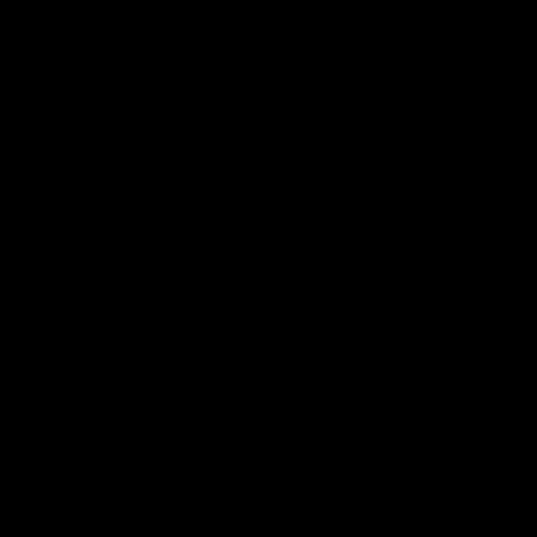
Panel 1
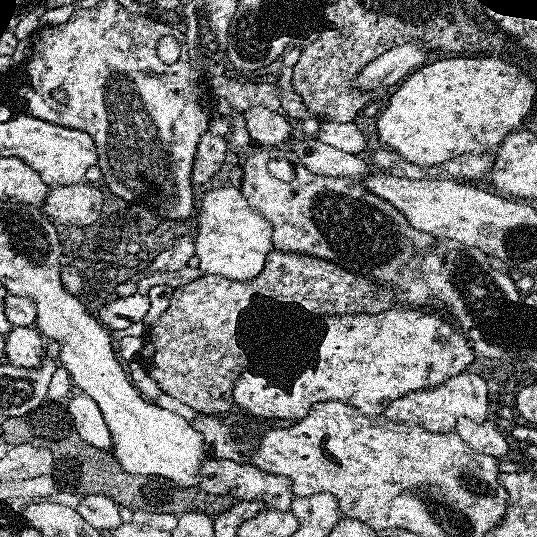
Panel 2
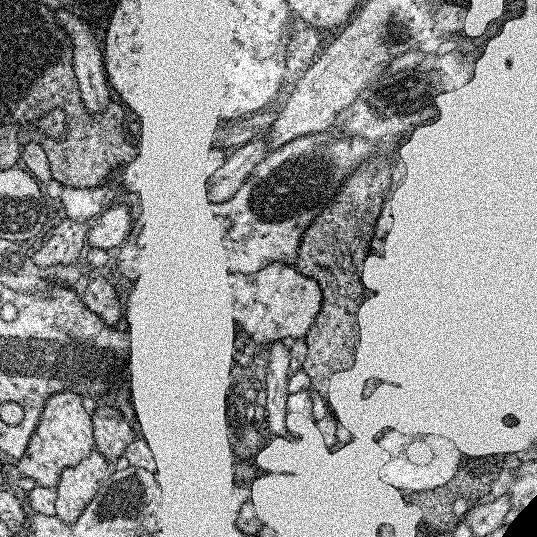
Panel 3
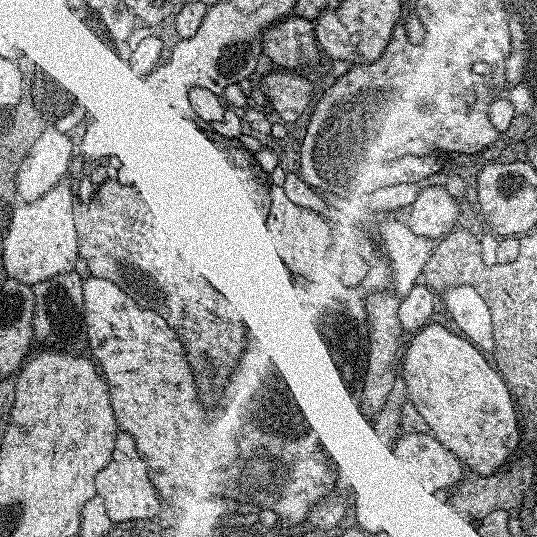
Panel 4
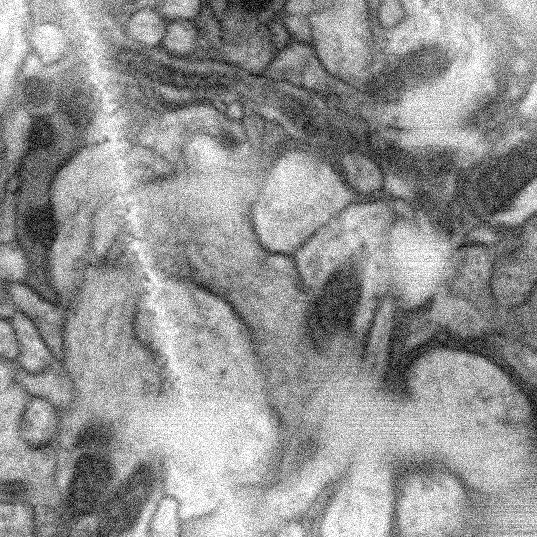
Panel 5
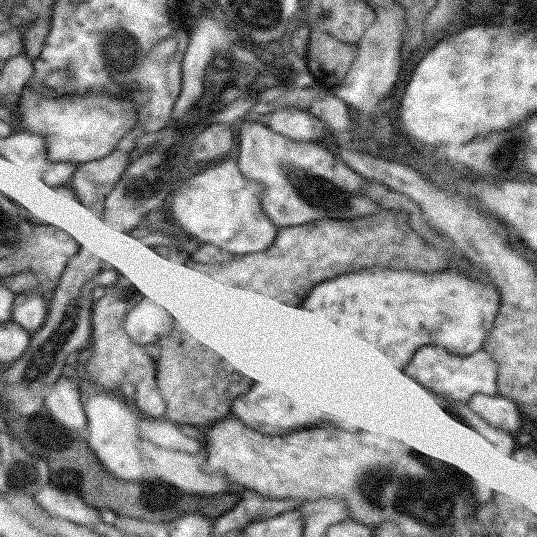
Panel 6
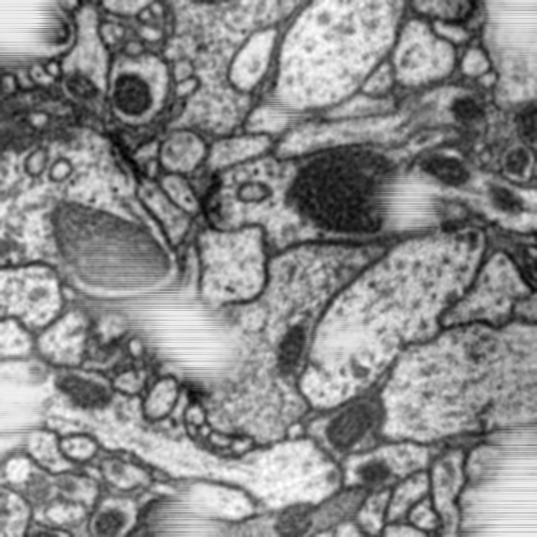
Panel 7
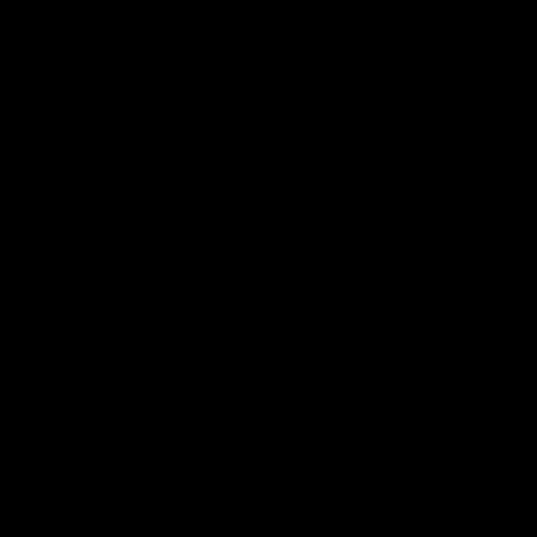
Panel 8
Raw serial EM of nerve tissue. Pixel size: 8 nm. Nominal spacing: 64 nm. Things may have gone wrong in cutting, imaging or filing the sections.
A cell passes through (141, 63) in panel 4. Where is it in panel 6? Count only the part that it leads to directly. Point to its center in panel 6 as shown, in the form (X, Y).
(7, 341)

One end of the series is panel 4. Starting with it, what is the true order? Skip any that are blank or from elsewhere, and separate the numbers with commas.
4, 7, 2, 3, 5, 6

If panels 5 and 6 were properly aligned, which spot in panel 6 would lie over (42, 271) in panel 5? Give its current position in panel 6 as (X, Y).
(204, 504)

